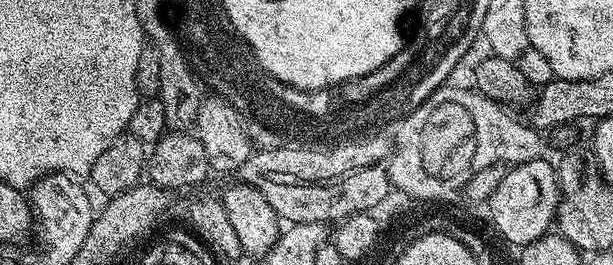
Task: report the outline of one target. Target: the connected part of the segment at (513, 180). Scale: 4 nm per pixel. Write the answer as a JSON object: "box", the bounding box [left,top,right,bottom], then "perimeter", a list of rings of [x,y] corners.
{"box":[486,158,560,249],"perimeter":[[[547,158],[526,161],[509,166],[502,177],[502,185],[494,189],[487,201],[486,210],[492,214],[496,231],[516,249],[538,241],[549,234],[556,222],[556,206],[560,204],[560,186],[556,180],[555,166]]]}

